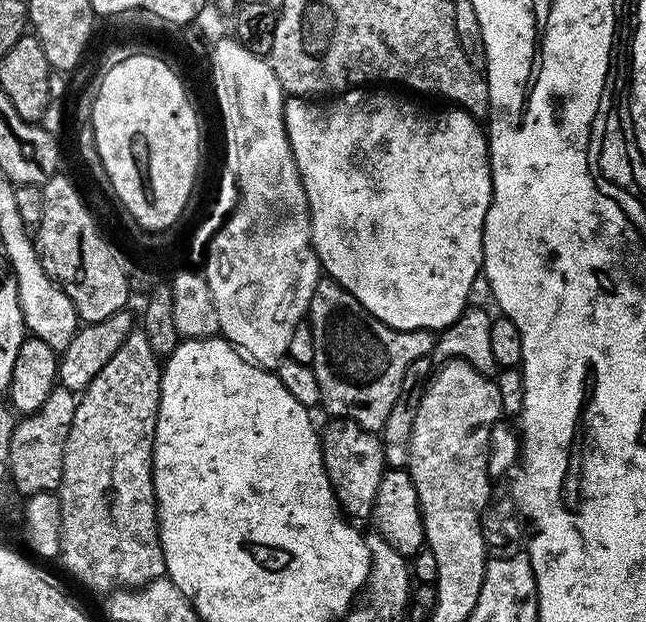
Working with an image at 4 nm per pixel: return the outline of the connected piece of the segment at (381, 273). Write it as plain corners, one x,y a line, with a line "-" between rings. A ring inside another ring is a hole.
349,90
337,95
336,100
327,108
324,102
313,102
308,98
288,96
284,101
284,125
288,131
288,140
292,143
292,152
296,156
296,165
306,190
308,209
312,215
312,243
316,257
320,259
321,269
331,279
336,280
370,314
374,314
384,324
397,328
400,332
419,333
419,328
449,328
453,322
469,307
468,295
472,292
472,283
481,275
484,258
484,223
486,214
492,205
492,163
488,157
488,138
481,121
469,112
455,106
449,112
440,112
436,120
428,112
415,108
408,100
400,96
391,96
380,90

